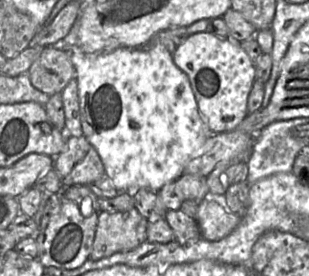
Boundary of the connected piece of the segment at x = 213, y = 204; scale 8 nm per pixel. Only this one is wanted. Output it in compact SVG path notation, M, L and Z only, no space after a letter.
M224 195L207 196L198 203L197 223L205 240L217 241L228 236L238 226L240 218L225 207Z

